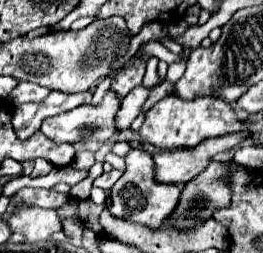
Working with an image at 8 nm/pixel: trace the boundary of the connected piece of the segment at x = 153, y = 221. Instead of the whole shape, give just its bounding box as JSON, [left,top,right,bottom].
[106,149,180,231]

